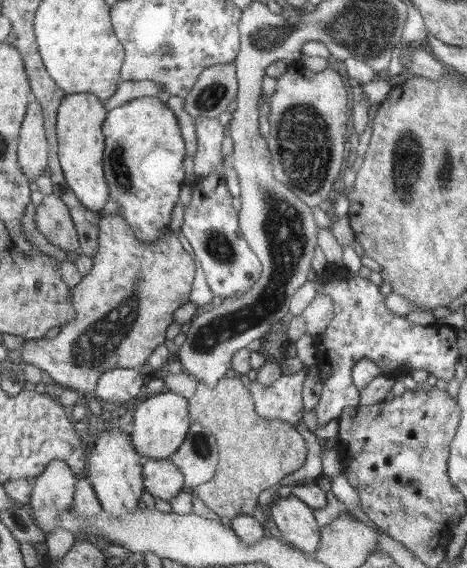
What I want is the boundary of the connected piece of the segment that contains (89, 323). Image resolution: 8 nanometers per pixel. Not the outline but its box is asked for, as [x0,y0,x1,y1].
[20,213,197,397]

